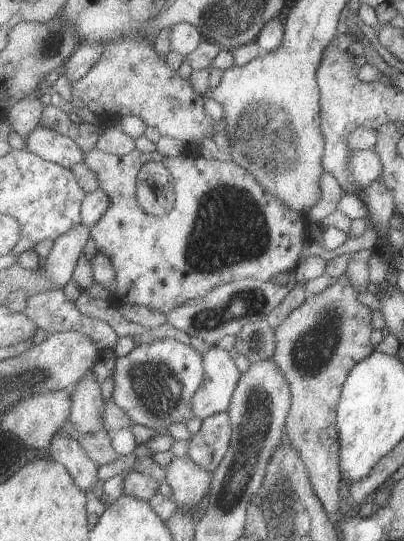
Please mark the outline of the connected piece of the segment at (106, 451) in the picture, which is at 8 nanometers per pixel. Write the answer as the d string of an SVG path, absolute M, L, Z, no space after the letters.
M66 423L61 430L76 437L87 450L91 459L100 467L105 464L112 464L120 458L120 453L113 447L112 434L108 429L101 430L97 434L84 434L71 423Z

